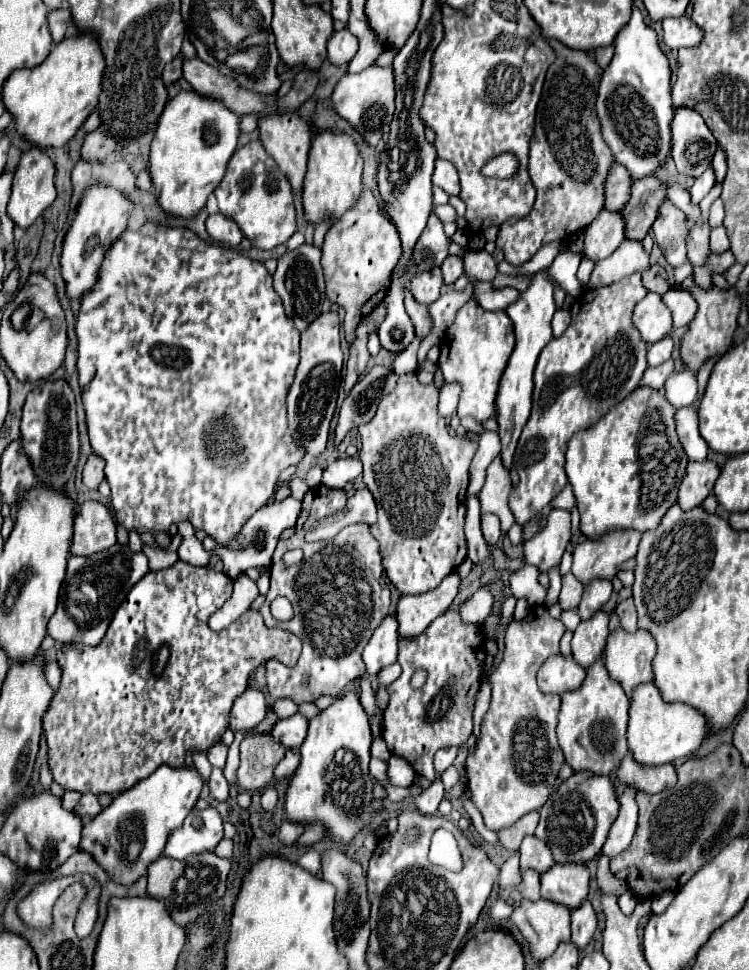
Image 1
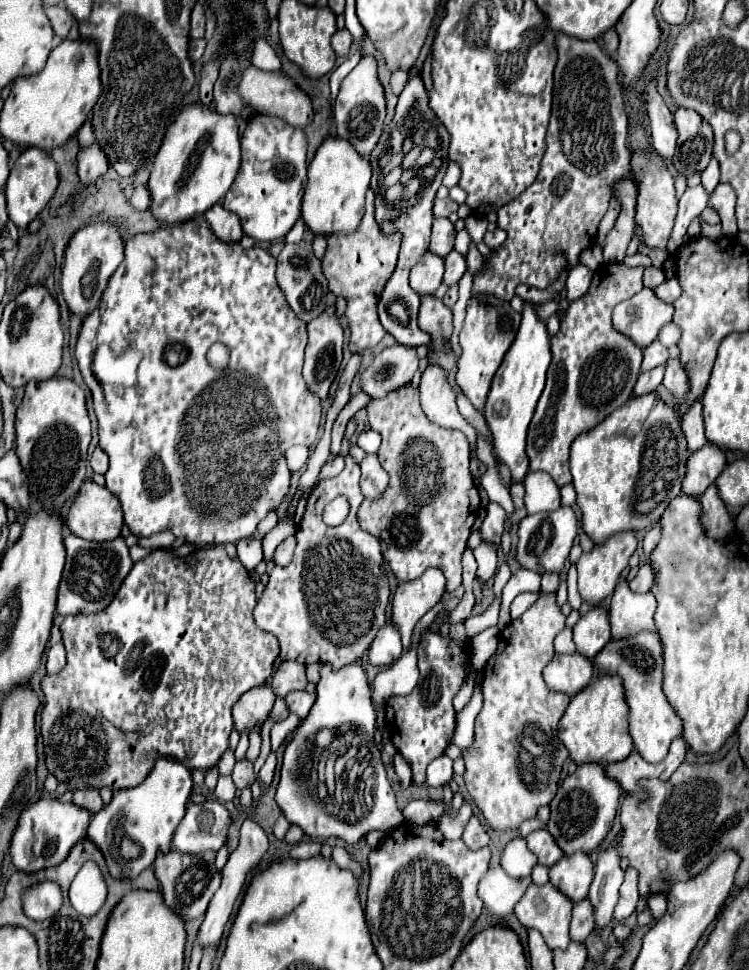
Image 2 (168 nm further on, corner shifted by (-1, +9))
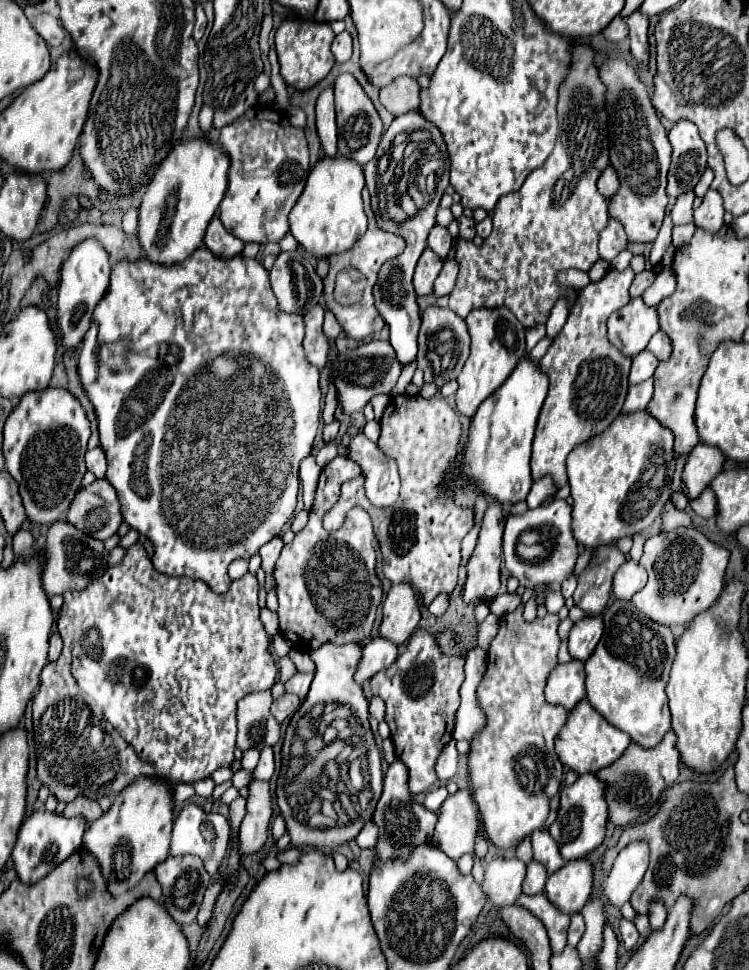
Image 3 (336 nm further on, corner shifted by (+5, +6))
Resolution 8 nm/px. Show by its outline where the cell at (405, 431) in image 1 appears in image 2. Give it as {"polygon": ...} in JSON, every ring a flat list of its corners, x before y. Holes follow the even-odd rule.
{"polygon":[[405,385,403,389,397,389,395,393,389,393,383,399,371,399,371,403,367,405,367,413,369,413,369,425,379,427,379,433,383,437,377,455,381,459,381,465,389,471,391,483,387,497,375,503,367,499,361,503,357,511,359,525,381,541,383,557,387,559,391,571,399,581,413,581,425,569,439,567,447,577,445,591,451,593,461,585,461,555,467,549,471,525,481,505,479,489,469,471,469,459,471,459,469,439,459,429,445,429,431,423,419,407,419,389,411,385]]}

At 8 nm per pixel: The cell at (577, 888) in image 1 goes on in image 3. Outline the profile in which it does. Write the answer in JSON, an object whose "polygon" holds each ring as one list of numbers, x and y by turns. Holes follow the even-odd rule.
{"polygon":[[581,858,565,862,563,868,549,874,545,884,547,898,563,912,579,912,591,896,593,866]]}

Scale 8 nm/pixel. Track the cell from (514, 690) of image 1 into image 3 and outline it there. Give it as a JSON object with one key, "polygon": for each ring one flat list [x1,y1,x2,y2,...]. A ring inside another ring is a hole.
{"polygon":[[523,604,501,618,499,632,487,650,487,670,477,688,477,704,483,710,487,722,471,738,469,760,467,760,467,780,473,792,473,798,479,806,479,816,483,832,499,848,509,848,519,844,533,830,539,830,549,814,549,802,559,792,563,780,563,764,553,750,553,740,567,720,567,710,555,704,549,704,543,696,545,680,549,672,557,666,559,650,559,616,547,614,545,618,535,618,527,622,523,618]]}

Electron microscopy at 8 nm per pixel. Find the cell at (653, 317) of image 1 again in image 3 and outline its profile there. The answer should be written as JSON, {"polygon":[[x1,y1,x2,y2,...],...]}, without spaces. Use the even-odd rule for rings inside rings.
{"polygon":[[633,298,621,310,609,316,609,340,625,356,635,356,647,348,653,334,659,332,657,308,647,306,643,298]]}

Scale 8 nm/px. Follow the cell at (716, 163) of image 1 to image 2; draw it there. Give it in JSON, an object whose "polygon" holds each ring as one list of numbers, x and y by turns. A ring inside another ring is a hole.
{"polygon":[[711,159,707,169,701,173,701,181,703,181,703,187,705,187,707,193,711,193,717,187,717,183,719,183,719,163,715,159]]}

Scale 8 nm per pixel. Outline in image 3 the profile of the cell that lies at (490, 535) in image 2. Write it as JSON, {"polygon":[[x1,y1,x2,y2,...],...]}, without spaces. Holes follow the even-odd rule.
{"polygon":[[489,502,483,522,481,522,481,530,479,530,479,540,475,546,475,552,467,564,467,582,465,582,465,590,463,590,463,600,465,602,473,602,473,600,493,600,499,592,499,562,501,562,501,538,503,538,503,526,505,526,505,514,503,514,503,506,499,502]]}

